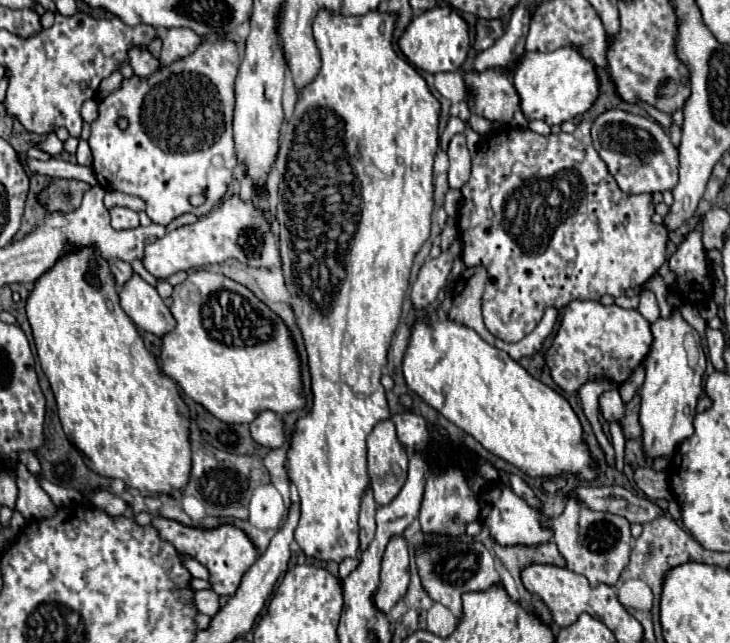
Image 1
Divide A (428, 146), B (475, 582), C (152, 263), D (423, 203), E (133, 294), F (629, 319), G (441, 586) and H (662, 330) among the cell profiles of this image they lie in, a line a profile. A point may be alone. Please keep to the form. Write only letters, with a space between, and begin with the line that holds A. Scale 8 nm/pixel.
A D
B G
C
E
F
H

